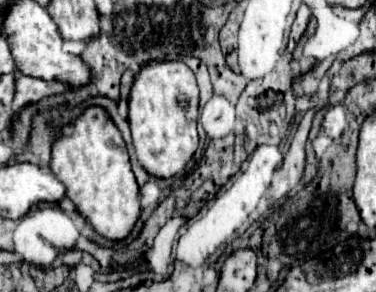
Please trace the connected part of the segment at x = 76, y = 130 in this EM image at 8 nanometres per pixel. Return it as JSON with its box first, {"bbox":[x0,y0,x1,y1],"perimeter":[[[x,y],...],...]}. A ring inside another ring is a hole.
{"bbox":[50,105,140,241],"perimeter":[[[100,105],[84,109],[70,123],[70,129],[72,135],[58,135],[52,143],[50,171],[64,183],[66,197],[92,223],[92,227],[106,239],[120,241],[132,231],[140,215],[140,191],[130,169],[122,133],[110,113]]]}

